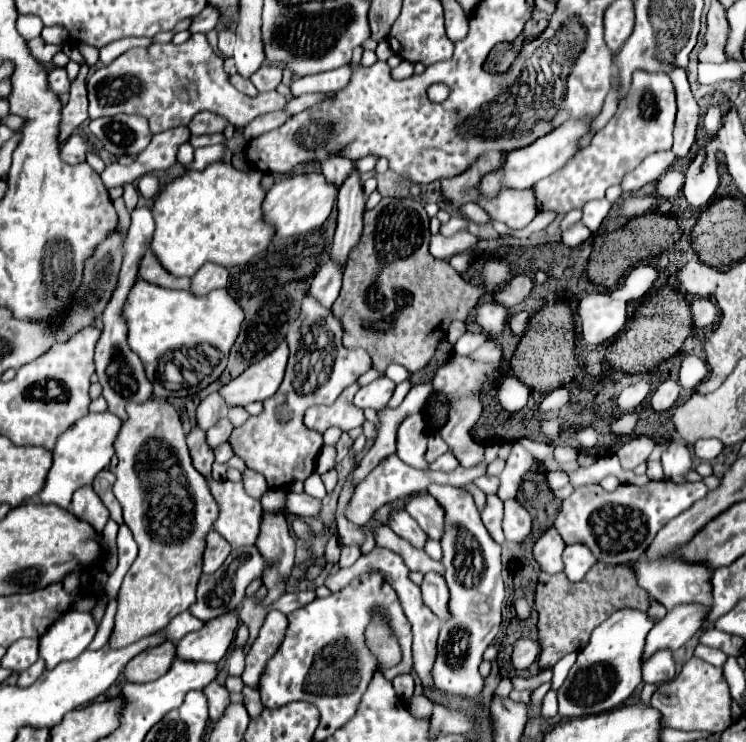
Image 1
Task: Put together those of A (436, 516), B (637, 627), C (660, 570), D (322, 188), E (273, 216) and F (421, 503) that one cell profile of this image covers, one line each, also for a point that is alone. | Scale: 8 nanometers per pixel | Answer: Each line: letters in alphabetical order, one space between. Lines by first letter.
A F
B
C
D E

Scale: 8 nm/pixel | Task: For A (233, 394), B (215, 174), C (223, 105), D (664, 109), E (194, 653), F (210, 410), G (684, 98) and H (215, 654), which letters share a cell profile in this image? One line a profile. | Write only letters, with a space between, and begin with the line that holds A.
A
B
C
D
E H
F
G

